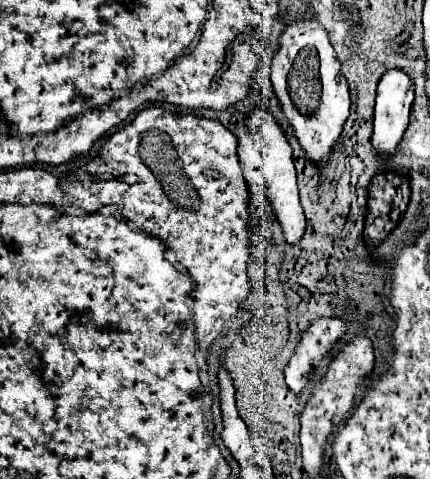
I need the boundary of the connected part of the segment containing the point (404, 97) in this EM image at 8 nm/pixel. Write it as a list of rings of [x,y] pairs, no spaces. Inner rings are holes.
[[[390,70],[380,78],[378,94],[376,94],[376,112],[374,112],[374,132],[372,146],[378,154],[394,156],[398,152],[398,144],[404,138],[404,132],[410,122],[410,108],[414,102],[414,84],[402,70]]]

